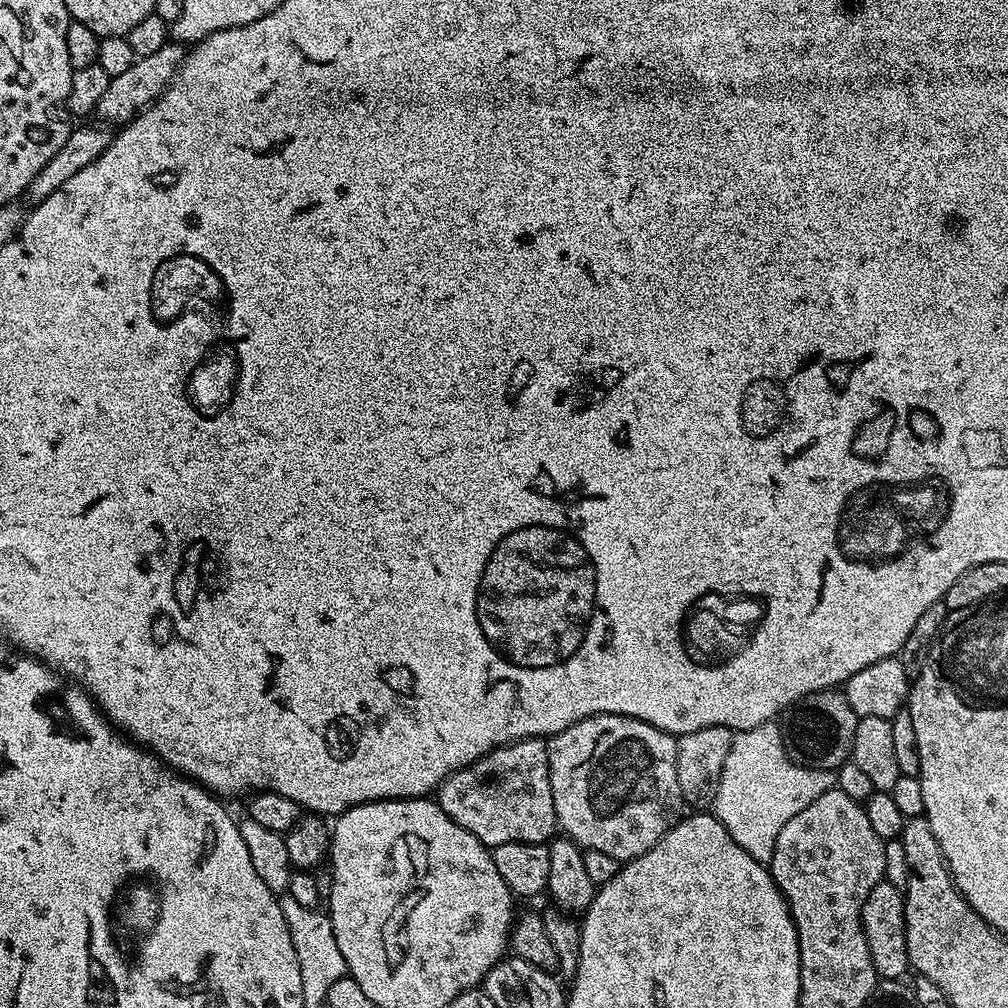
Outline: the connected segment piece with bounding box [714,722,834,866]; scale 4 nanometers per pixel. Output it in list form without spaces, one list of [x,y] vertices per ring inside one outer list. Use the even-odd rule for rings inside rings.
[[[769,722],[733,735],[730,754],[726,754],[726,766],[722,770],[722,782],[718,786],[714,814],[722,822],[722,826],[726,826],[730,838],[734,838],[734,842],[738,842],[738,846],[742,846],[742,850],[746,850],[750,858],[768,866],[772,863],[774,842],[778,842],[778,834],[782,834],[782,826],[786,826],[786,822],[790,822],[794,814],[806,810],[806,806],[810,806],[814,798],[826,794],[826,790],[830,790],[833,786],[833,773],[803,768],[794,763],[784,749],[779,723]]]

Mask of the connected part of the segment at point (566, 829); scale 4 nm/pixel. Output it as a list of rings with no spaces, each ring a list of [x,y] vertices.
[[[587,716],[547,741],[550,790],[554,794],[557,825],[563,835],[581,848],[602,850],[610,858],[636,860],[654,842],[658,842],[677,820],[685,807],[680,797],[676,769],[676,736],[663,732],[629,716]]]

